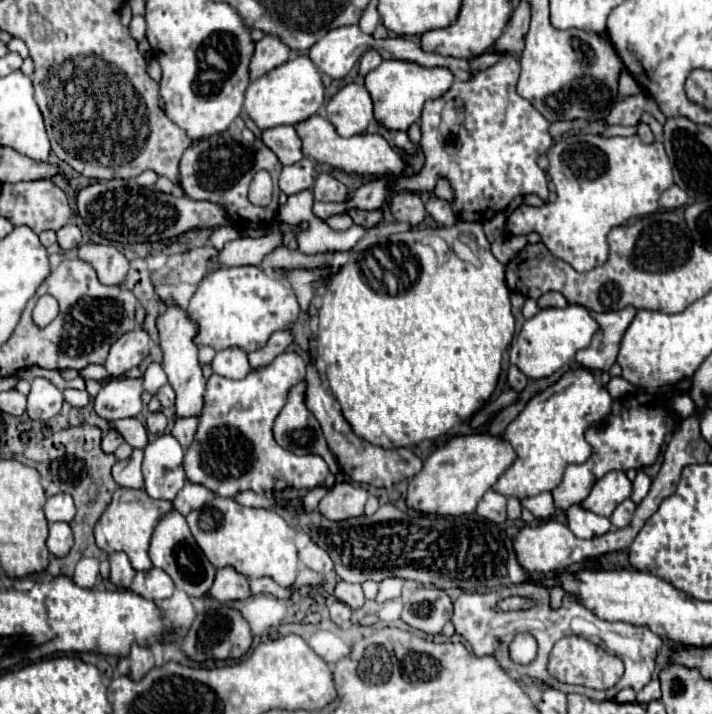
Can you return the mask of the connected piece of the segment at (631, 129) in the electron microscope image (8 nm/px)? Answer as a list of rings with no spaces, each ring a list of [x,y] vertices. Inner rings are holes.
[[[609,126],[603,136],[633,136],[637,132],[637,126]]]

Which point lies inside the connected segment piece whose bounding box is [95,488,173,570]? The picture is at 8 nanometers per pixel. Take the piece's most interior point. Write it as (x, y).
(126, 525)

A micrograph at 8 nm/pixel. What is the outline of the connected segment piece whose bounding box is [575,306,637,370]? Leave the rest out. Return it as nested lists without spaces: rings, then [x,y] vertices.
[[[633,306],[617,312],[591,312],[591,316],[599,324],[599,330],[593,334],[591,344],[575,354],[575,362],[589,370],[609,370],[615,364],[619,342],[635,314],[637,310]]]

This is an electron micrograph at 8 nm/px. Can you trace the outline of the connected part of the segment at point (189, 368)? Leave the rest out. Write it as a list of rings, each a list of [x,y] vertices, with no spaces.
[[[169,306],[165,314],[157,320],[159,336],[161,336],[161,350],[163,350],[163,370],[169,378],[171,388],[177,394],[177,416],[199,416],[203,408],[203,392],[205,392],[205,378],[201,374],[201,366],[197,362],[197,346],[193,344],[193,338],[197,334],[195,322],[189,320],[187,312]]]

